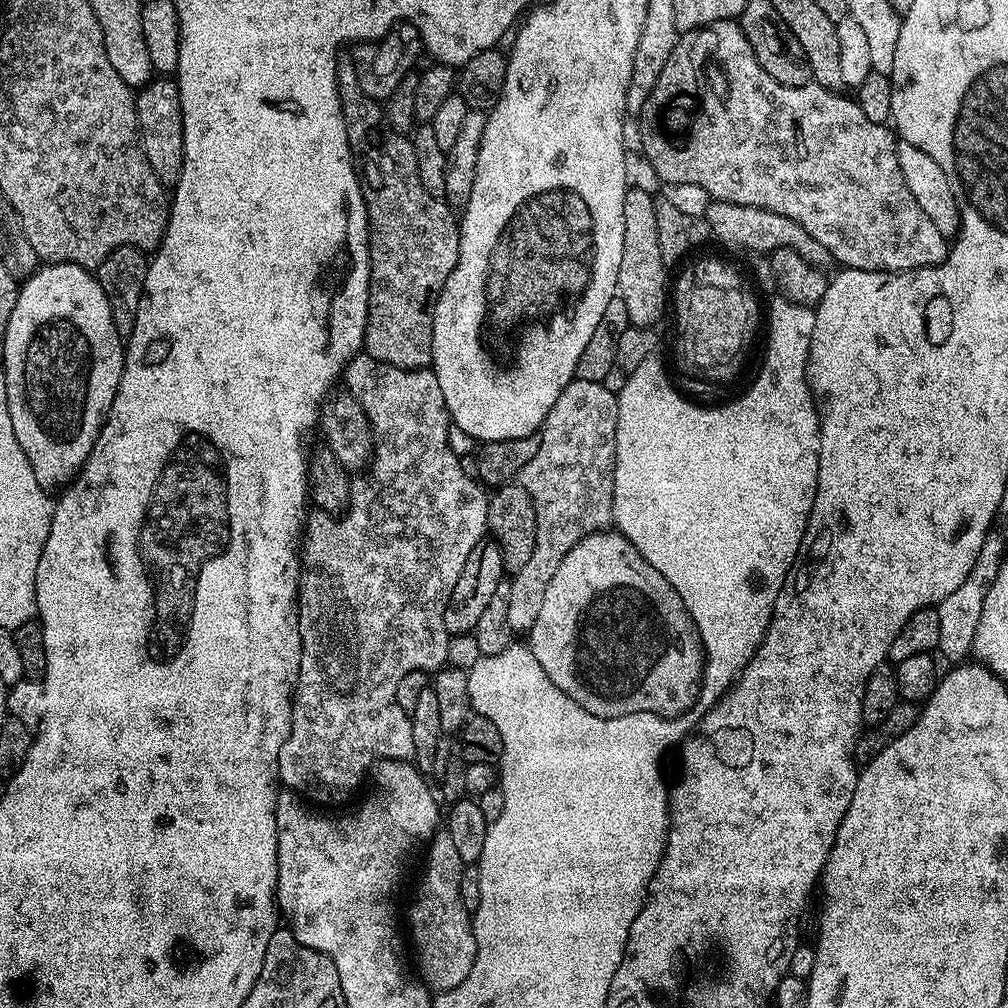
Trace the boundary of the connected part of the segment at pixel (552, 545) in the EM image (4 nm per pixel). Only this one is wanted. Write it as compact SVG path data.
M573 378L562 390L562 394L558 394L558 402L554 402L550 414L544 419L544 426L538 433L538 454L520 470L518 482L526 494L530 494L530 502L534 502L536 541L530 562L526 562L526 566L515 572L510 580L510 606L506 609L506 622L510 622L513 633L527 634L532 631L538 619L538 609L542 606L542 598L546 595L546 586L550 586L550 578L554 578L562 558L566 558L566 554L570 554L570 550L574 550L582 538L605 531L613 523L612 495L618 430L616 398L617 393L610 391L604 383Z

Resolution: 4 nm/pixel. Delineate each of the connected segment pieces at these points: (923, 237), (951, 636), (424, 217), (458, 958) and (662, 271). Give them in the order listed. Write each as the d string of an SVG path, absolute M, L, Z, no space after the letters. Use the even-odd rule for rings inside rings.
M719 20L719 21L718 21L718 22L714 22L714 23L713 23L713 24L708 24L708 25L706 25L706 27L704 27L704 28L696 28L696 29L694 29L694 31L693 31L693 32L686 32L686 33L683 33L683 35L681 35L681 36L680 36L680 37L679 37L679 39L677 39L677 42L676 42L676 45L675 45L675 46L674 46L674 50L673 50L673 51L672 51L672 53L671 53L671 54L670 54L670 58L666 58L666 66L662 66L662 74L658 74L658 82L654 82L654 90L650 90L650 98L646 98L646 106L645 106L645 107L644 107L644 108L643 108L643 109L642 109L642 111L640 111L640 113L639 113L639 114L638 114L638 120L640 120L640 144L641 144L641 146L640 146L640 145L639 145L639 147L640 147L640 148L641 148L641 149L642 149L642 155L643 155L643 157L644 157L644 159L645 159L645 160L647 160L647 162L648 162L648 167L649 167L649 169L651 169L651 171L652 171L652 172L653 172L653 173L654 173L654 172L655 172L655 171L656 171L656 176L657 176L657 178L658 178L658 179L660 179L660 180L664 180L664 181L663 181L663 183L664 183L664 184L665 184L665 185L670 185L670 184L681 184L681 183L682 183L682 182L690 182L690 183L691 183L691 184L693 184L693 185L694 185L694 186L702 186L702 190L703 190L703 191L704 191L704 192L705 192L705 193L706 193L706 194L707 194L707 195L708 195L708 196L709 196L709 197L711 197L711 199L712 199L712 200L721 200L721 201L722 201L722 202L730 202L730 203L731 203L731 204L737 204L737 205L738 205L738 206L758 206L758 207L759 207L759 208L761 208L761 209L762 209L762 210L770 210L770 211L771 211L771 212L773 212L773 213L774 213L774 214L782 214L782 215L783 215L783 216L785 216L785 217L786 217L786 218L790 218L790 219L791 219L791 220L793 220L793 221L794 221L794 222L798 222L798 226L802 226L802 230L806 230L806 234L810 234L810 238L814 238L814 242L822 242L822 246L826 246L826 250L827 250L827 251L828 251L828 253L829 253L829 254L831 254L831 255L832 255L832 258L833 258L833 261L835 261L835 263L836 263L836 264L837 264L837 265L840 265L840 266L843 266L843 267L845 267L845 268L857 268L857 269L858 269L858 270L866 270L866 271L867 271L867 272L908 272L908 271L910 271L910 270L911 270L911 269L912 269L912 268L929 268L929 267L930 267L930 266L934 266L934 265L935 265L935 264L943 264L943 262L944 262L944 257L945 257L945 255L946 255L946 237L945 237L945 236L943 236L943 235L942 235L942 233L941 233L941 232L940 232L940 231L939 231L939 230L938 230L938 226L934 226L934 222L930 222L930 218L926 218L926 213L925 213L925 212L923 212L923 211L922 211L922 206L918 206L918 202L914 202L914 194L910 194L910 190L909 190L909 189L908 189L908 187L907 187L907 186L906 186L906 182L905 182L905 181L904 181L904 179L903 179L903 178L902 178L902 170L901 170L901 169L900 169L900 167L899 167L899 166L898 166L898 158L897 158L897 157L896 157L896 144L895 144L895 143L894 143L894 136L893 136L893 133L892 133L892 132L891 132L891 131L889 131L889 132L890 132L890 133L888 133L888 132L887 132L887 130L888 130L888 128L887 128L887 127L885 127L885 125L883 125L883 124L879 124L879 123L878 123L878 122L870 122L870 120L869 120L869 118L866 118L866 115L864 115L864 113L863 113L863 112L862 112L862 110L861 110L861 109L860 109L860 107L859 107L859 105L858 105L858 104L857 104L857 101L856 101L856 100L855 100L855 99L852 99L852 98L850 98L850 100L847 100L847 98L846 98L846 97L844 97L844 96L840 96L840 95L844 95L844 94L837 94L837 93L836 93L836 92L835 92L835 91L833 91L833 89L831 89L831 88L823 88L823 86L821 86L821 84L817 84L817 83L815 83L815 82L809 82L809 83L807 83L807 84L803 84L803 85L802 85L802 86L782 86L782 85L781 85L781 84L779 84L779 83L778 83L778 82L774 82L774 78L770 78L770 74L766 74L766 70L762 70L762 66L758 66L758 58L754 58L754 50L753 50L753 49L752 49L752 47L751 47L751 46L750 46L750 42L746 42L746 34L742 34L742 30L741 30L741 29L740 29L740 25L739 25L739 23L737 23L737 21L736 21L736 20Z
M989 534L982 544L977 561L974 562L974 567L966 576L965 581L936 606L939 618L939 646L937 651L942 658L944 656L948 660L947 663L961 663L971 653L974 634L977 632L978 619L982 614L982 604L985 602L986 594L989 592L994 578L997 577L1001 562L1006 554L1001 539L1003 539L1001 535Z
M355 59L336 61L336 90L344 115L344 129L352 148L358 175L363 181L364 201L368 211L368 257L370 258L370 286L368 287L368 321L363 351L378 362L416 371L432 362L432 311L440 297L446 278L454 270L460 253L458 216L443 199L431 196L418 178L418 162L413 141L399 136L384 117L383 107L362 90L358 82Z
M440 830L432 837L427 848L424 877L408 908L408 924L412 927L412 944L416 947L419 979L433 993L439 994L454 990L454 986L458 986L458 982L463 982L466 974L470 974L470 966L474 966L476 957L476 939L470 909L462 902L462 874L466 865L454 847L454 841L448 831Z
M629 187L622 210L622 266L618 266L616 290L618 299L626 306L628 322L633 328L659 325L664 311L670 308L669 269L662 258L662 250L658 250L658 221L654 215L656 200L648 191L647 187Z

